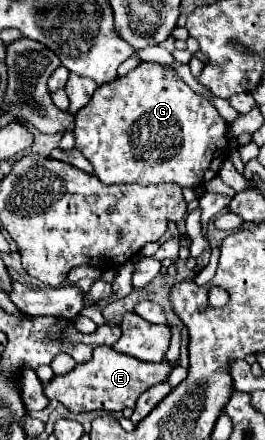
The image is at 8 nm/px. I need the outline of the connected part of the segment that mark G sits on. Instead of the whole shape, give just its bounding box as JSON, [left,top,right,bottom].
[74,62,228,188]

